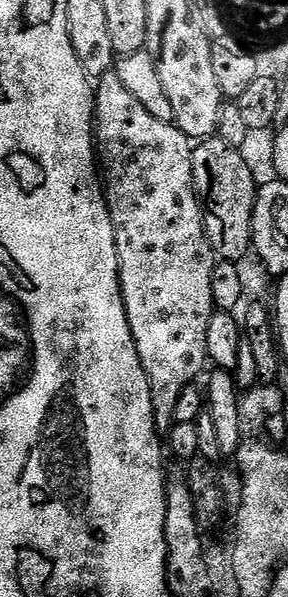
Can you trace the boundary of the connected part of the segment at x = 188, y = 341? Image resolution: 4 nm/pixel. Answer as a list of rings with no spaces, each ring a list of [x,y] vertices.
[[[109,72],[99,79],[98,85],[94,90],[96,109],[94,111],[94,145],[98,155],[98,166],[102,171],[102,189],[104,197],[108,203],[108,211],[114,224],[116,233],[116,251],[118,252],[118,264],[120,265],[120,294],[124,298],[126,316],[130,324],[130,332],[134,336],[134,344],[138,348],[138,356],[142,368],[148,377],[148,383],[152,389],[152,407],[156,413],[156,424],[160,428],[168,428],[174,422],[174,408],[178,402],[178,394],[183,390],[189,389],[192,382],[200,374],[200,369],[208,362],[206,352],[206,328],[210,328],[210,320],[214,313],[212,305],[212,269],[217,264],[217,257],[212,253],[212,246],[208,242],[208,231],[206,229],[206,219],[200,202],[196,199],[196,193],[192,187],[192,152],[193,143],[185,136],[179,128],[172,122],[163,122],[150,116],[130,92],[122,85],[122,80],[118,80],[115,72]]]

